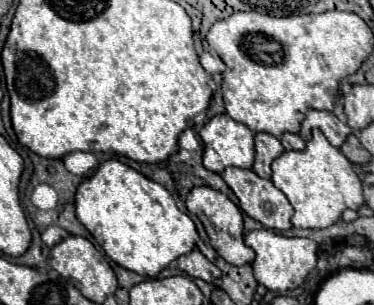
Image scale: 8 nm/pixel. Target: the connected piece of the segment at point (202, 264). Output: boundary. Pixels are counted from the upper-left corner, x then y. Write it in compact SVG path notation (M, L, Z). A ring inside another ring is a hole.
M198 248L192 250L192 252L186 254L186 256L180 256L180 258L178 258L178 268L180 268L182 272L186 272L188 276L200 278L200 280L204 280L204 282L216 282L216 280L220 280L220 276L222 276L220 268L214 266Z

